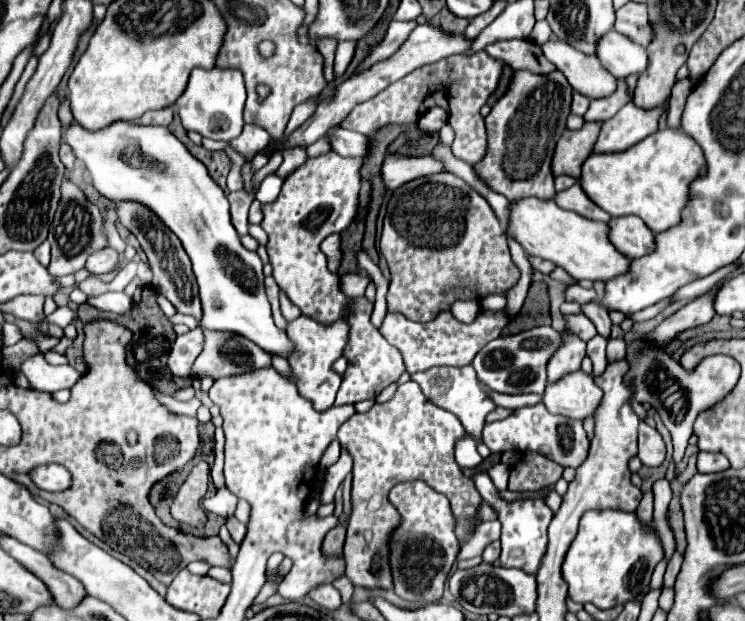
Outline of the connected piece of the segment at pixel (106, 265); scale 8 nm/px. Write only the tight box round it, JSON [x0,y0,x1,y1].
[84,246,118,276]

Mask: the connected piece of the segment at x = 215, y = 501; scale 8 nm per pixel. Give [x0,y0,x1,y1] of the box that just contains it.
[204,488,238,518]

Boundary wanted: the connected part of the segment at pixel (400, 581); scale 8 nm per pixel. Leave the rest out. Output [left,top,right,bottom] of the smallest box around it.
[390,482,460,604]

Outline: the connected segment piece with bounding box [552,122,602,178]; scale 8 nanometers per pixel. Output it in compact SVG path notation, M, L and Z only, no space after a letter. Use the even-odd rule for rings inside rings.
M586 122L580 130L564 130L562 138L556 144L556 154L552 160L554 176L568 174L578 178L580 166L590 156L602 122Z

